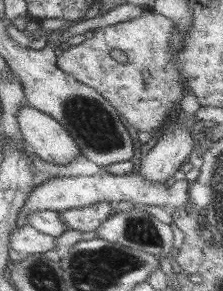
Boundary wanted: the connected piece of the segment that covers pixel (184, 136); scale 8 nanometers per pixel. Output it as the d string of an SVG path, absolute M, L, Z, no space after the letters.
M183 123L168 129L154 147L144 150L139 174L152 182L170 180L187 162L194 146L194 136Z

